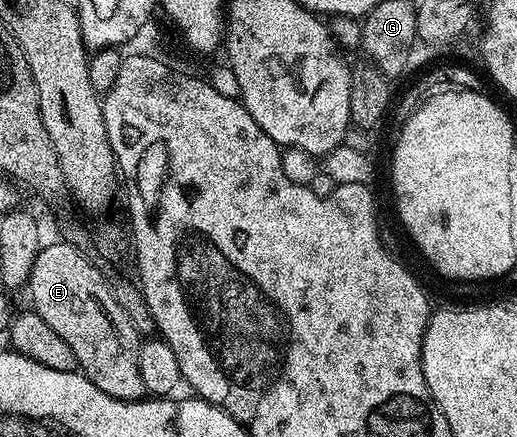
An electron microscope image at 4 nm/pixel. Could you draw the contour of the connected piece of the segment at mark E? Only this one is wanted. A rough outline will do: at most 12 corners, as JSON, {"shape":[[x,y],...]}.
{"shape":[[42,244],[32,312],[99,391],[139,401],[142,338],[75,246]]}

